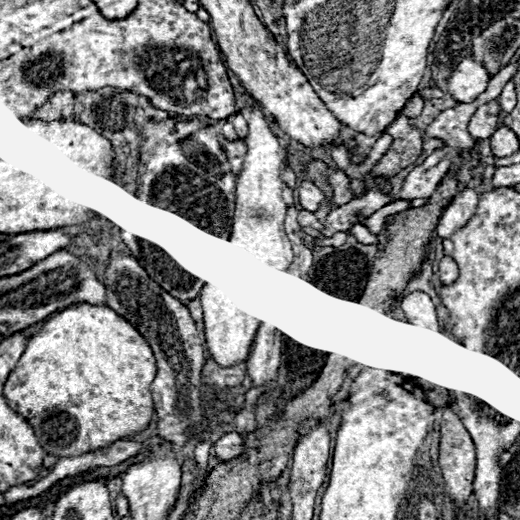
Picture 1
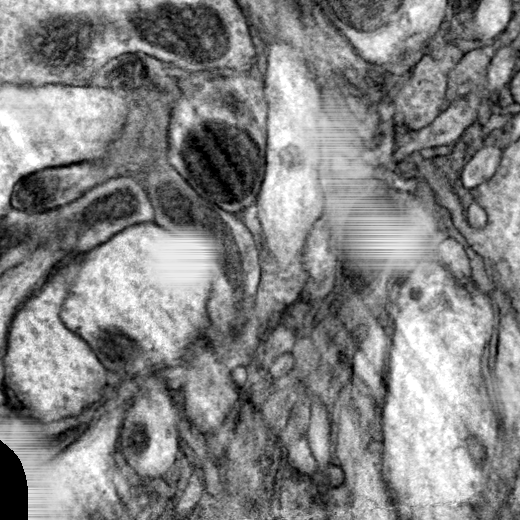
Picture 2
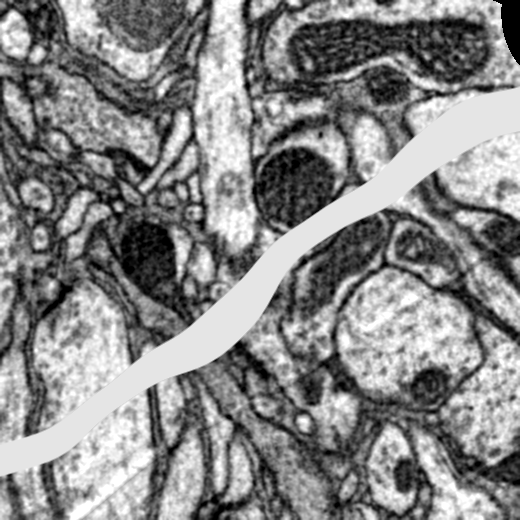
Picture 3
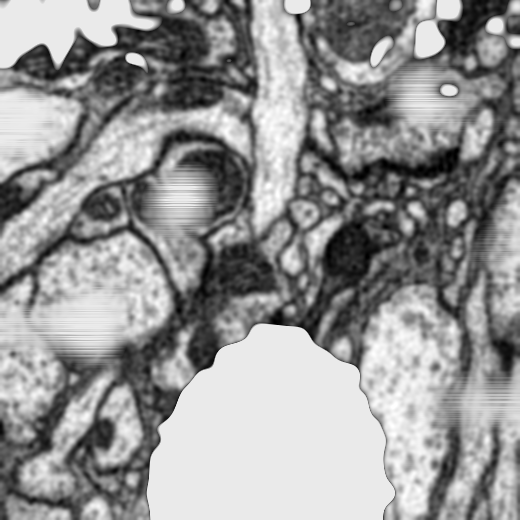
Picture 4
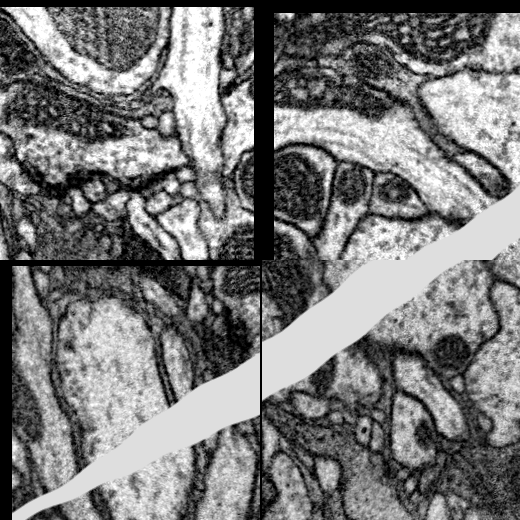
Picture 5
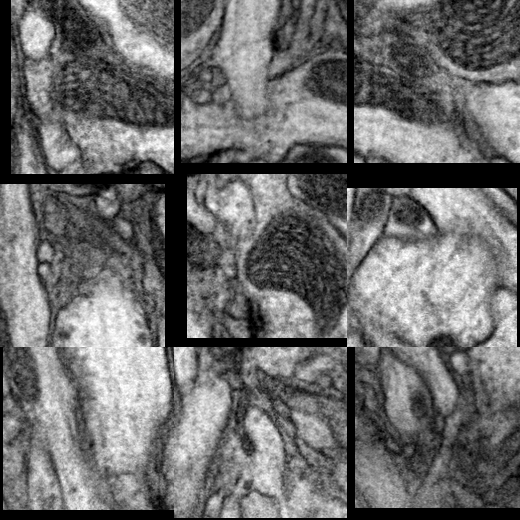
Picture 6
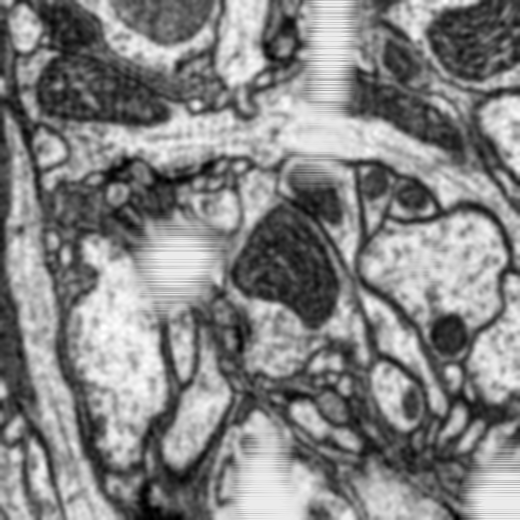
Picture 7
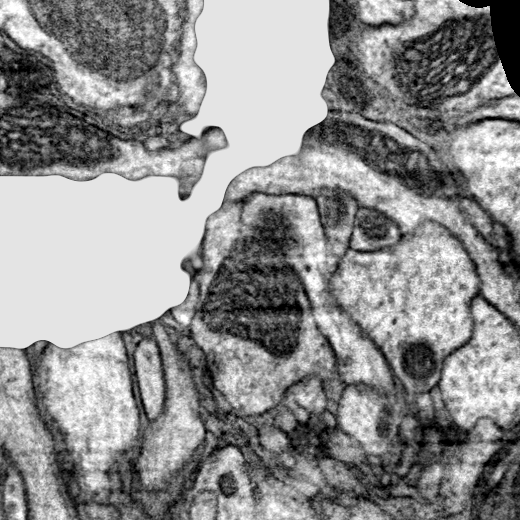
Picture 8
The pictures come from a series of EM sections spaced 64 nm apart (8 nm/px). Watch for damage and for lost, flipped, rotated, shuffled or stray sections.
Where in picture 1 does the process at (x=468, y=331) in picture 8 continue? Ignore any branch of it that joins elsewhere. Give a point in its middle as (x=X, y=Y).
(x=84, y=380)

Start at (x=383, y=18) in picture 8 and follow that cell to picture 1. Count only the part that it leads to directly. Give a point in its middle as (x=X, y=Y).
(x=116, y=0)

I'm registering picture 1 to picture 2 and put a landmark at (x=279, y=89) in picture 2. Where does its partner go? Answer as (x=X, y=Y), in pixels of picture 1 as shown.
(x=250, y=145)

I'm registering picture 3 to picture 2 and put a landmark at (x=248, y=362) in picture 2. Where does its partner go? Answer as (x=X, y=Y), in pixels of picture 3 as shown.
(x=293, y=408)

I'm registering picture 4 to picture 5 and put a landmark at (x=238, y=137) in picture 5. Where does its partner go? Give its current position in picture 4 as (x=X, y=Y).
(x=239, y=137)

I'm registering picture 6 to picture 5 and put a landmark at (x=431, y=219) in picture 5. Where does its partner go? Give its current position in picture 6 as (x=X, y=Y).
(x=443, y=245)

